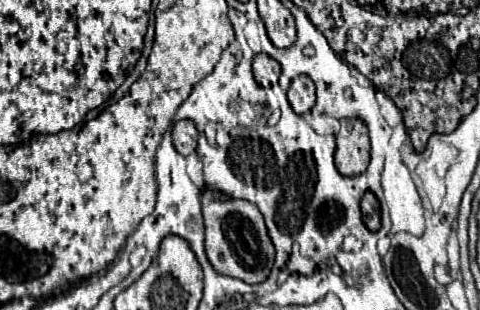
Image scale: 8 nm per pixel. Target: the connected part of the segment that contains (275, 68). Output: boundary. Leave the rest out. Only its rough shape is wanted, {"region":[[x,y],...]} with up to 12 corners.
{"region":[[267,53],[255,55],[253,75],[261,87],[279,81],[281,65]]}

